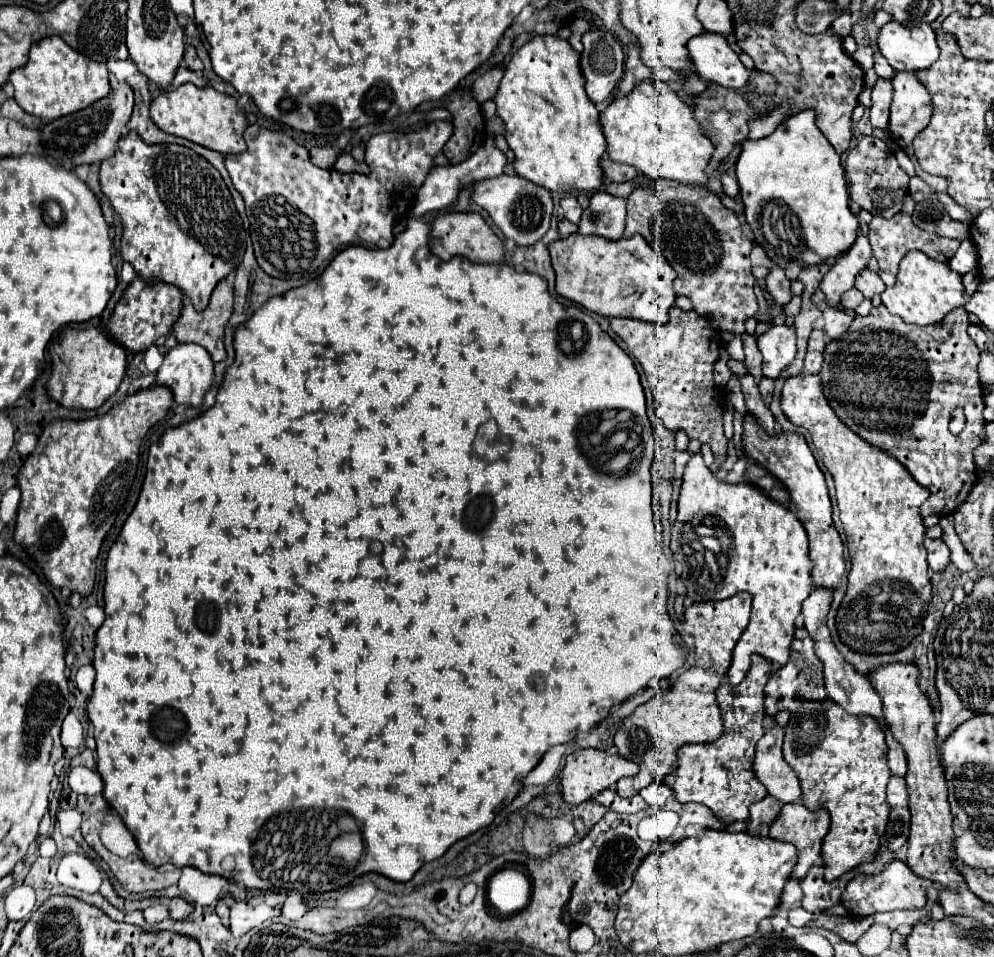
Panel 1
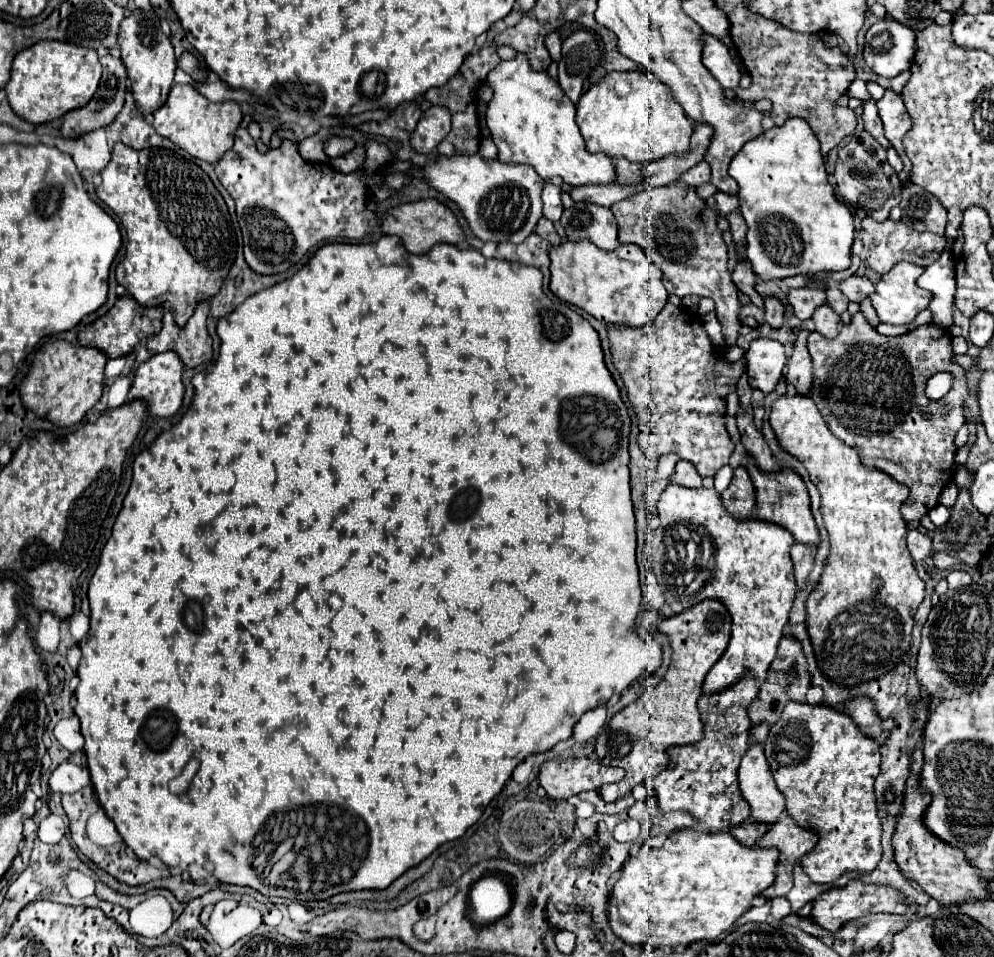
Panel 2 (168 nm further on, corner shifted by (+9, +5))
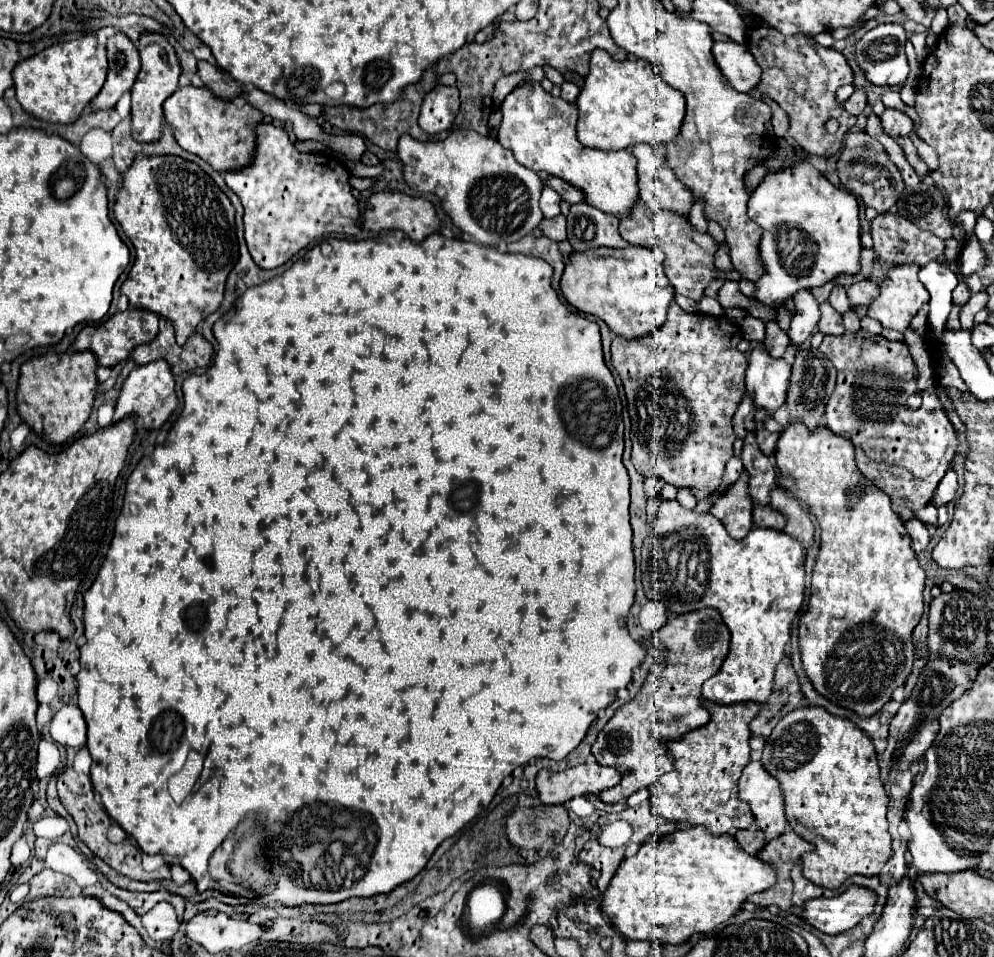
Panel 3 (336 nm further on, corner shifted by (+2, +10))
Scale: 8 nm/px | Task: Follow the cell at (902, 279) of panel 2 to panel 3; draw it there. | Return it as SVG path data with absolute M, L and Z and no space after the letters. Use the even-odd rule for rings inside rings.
M904 263L904 265L894 265L884 281L880 283L880 297L872 301L870 309L868 309L868 315L872 319L878 319L884 327L888 329L896 329L896 331L902 331L910 325L912 317L920 311L922 305L926 305L930 301L930 293L926 291L926 287L920 283L918 279L918 271L920 271L920 265L914 265L914 263Z

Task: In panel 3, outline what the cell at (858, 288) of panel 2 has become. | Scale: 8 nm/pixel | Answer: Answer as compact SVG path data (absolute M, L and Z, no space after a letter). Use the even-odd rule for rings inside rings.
M864 279L864 281L848 287L848 297L854 307L858 307L858 305L868 307L878 297L878 293L880 293L880 287L870 279Z

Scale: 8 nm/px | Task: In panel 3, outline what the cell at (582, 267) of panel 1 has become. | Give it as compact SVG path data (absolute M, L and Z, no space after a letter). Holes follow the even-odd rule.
M628 245L624 249L596 247L584 253L574 251L566 261L566 269L560 279L560 289L566 301L578 311L600 317L610 327L610 331L614 331L616 335L622 335L626 339L636 339L636 337L642 337L658 329L666 321L668 305L674 301L674 289L668 277L664 275L662 261L664 261L664 255L658 249L648 249L640 245Z

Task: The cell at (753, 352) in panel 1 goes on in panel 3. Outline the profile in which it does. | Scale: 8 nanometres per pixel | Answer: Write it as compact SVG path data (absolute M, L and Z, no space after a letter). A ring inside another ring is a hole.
M744 393L742 401L738 403L738 409L734 413L734 431L740 439L746 437L748 431L754 429L754 411L756 411L756 405L752 403L752 399Z

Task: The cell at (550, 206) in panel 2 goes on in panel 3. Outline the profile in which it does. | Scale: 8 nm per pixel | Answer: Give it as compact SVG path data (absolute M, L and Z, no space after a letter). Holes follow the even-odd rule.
M544 187L542 197L540 197L540 209L542 209L546 219L560 215L560 201L562 201L560 195L552 187Z

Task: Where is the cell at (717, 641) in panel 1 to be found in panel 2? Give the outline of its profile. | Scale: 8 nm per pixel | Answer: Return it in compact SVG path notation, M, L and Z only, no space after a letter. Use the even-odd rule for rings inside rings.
M705 600L677 616L665 618L659 622L657 626L659 632L667 634L669 644L671 644L671 664L663 676L663 680L651 688L645 690L641 698L637 698L635 702L631 702L629 706L625 706L623 710L619 710L607 724L607 728L597 736L595 740L595 752L597 758L603 766L619 766L623 768L627 774L621 782L617 784L605 784L599 794L605 802L615 802L619 798L623 798L625 794L629 794L637 784L657 776L661 770L665 770L667 766L667 756L665 750L669 746L683 746L683 744L695 744L703 738L703 722L701 722L701 714L697 710L697 698L701 696L701 684L707 676L707 672L713 668L713 664L723 656L729 636L731 636L731 616L727 612L727 608L719 602L719 600Z

